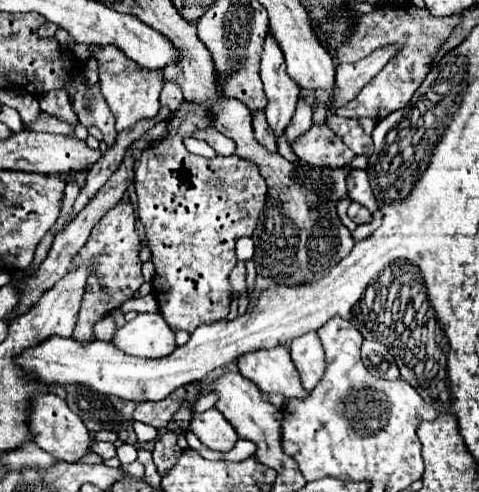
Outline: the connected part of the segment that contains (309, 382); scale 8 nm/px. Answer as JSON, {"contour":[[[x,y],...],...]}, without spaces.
{"contour":[[[309,331],[289,345],[291,359],[301,375],[301,383],[307,391],[311,391],[317,381],[323,377],[325,371],[325,359],[323,359],[323,347],[315,331]]]}

